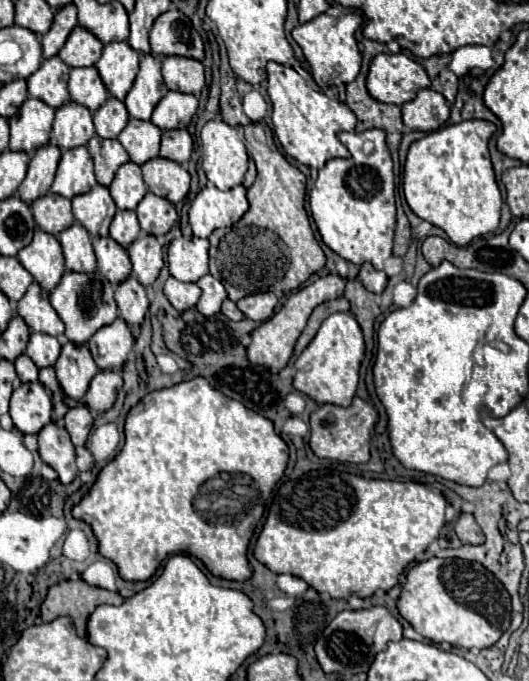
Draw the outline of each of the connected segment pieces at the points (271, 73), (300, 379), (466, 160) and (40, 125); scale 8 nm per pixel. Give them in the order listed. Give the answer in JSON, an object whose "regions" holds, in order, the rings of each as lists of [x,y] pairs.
{"regions":[[[[268,62],[268,96],[272,100],[272,124],[284,152],[310,168],[322,168],[332,158],[348,158],[350,152],[336,138],[338,132],[352,132],[356,126],[354,112],[338,100],[312,90],[304,78],[290,66]]],[[[336,312],[328,316],[314,340],[306,346],[306,350],[296,358],[294,366],[298,374],[294,376],[294,388],[302,394],[308,394],[318,404],[336,404],[336,406],[350,406],[358,378],[360,378],[360,364],[364,360],[364,336],[362,328],[352,316],[352,312]]],[[[464,120],[416,140],[404,166],[404,194],[416,216],[442,228],[458,246],[494,232],[500,224],[502,196],[492,170],[488,140],[496,126],[488,120]]],[[[28,98],[18,114],[10,118],[10,148],[12,152],[34,154],[38,148],[50,144],[54,110],[44,102]]]]}

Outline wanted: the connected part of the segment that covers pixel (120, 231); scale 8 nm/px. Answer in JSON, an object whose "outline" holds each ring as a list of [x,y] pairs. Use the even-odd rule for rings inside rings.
{"outline":[[[116,212],[112,224],[110,224],[110,238],[116,240],[124,250],[130,248],[130,244],[140,238],[142,230],[138,226],[136,214],[130,212]]]}

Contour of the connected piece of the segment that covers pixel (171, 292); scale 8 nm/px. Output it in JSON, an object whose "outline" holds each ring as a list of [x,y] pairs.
{"outline":[[[168,278],[164,284],[164,294],[170,300],[170,304],[176,310],[188,310],[192,306],[196,306],[202,290],[196,284],[186,284],[186,282],[178,282],[176,278]]]}

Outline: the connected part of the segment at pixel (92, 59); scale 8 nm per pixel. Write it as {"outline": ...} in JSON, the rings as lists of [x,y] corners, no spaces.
{"outline":[[[76,26],[58,56],[70,68],[86,68],[98,62],[98,58],[102,56],[102,48],[104,46],[102,42],[98,42],[98,38],[94,38],[86,28]]]}

